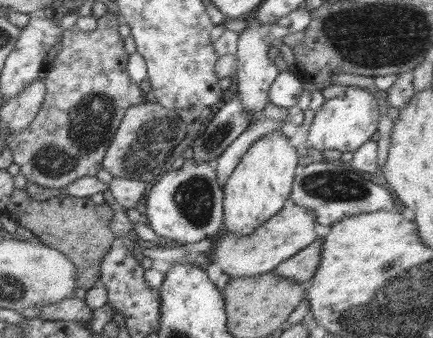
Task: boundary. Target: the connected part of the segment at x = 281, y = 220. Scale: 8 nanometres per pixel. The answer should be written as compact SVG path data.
M289 197L285 208L281 209L277 216L271 217L269 221L261 225L261 228L252 235L245 238L233 238L225 231L219 234L210 252L211 263L221 267L223 273L231 278L258 276L271 272L277 265L317 240L317 225L316 213L296 205L295 201Z

